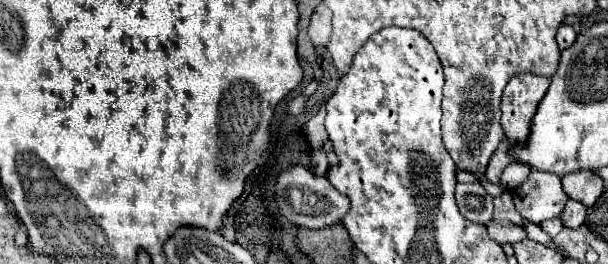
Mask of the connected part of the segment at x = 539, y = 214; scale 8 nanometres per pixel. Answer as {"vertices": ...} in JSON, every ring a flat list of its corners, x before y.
{"vertices":[[532,169,528,179,510,193,518,213,530,223,542,223,544,219,558,217,568,201,558,175,538,169]]}

